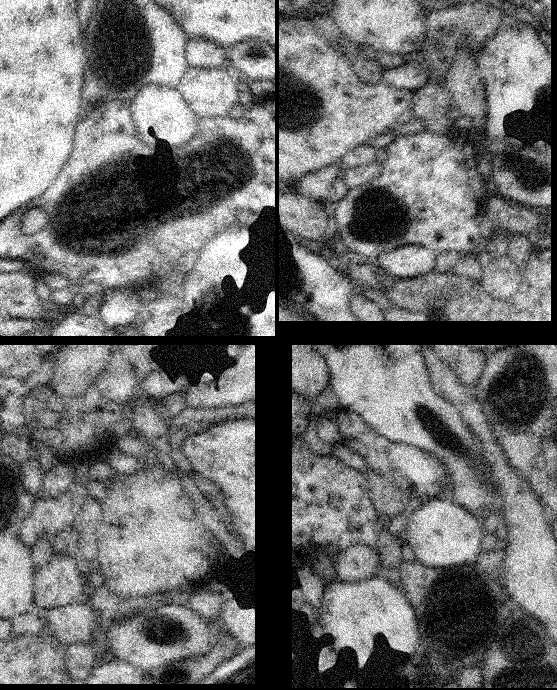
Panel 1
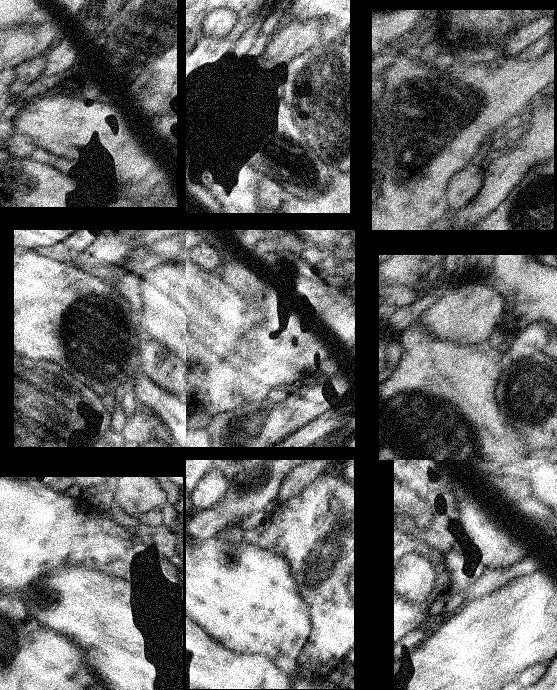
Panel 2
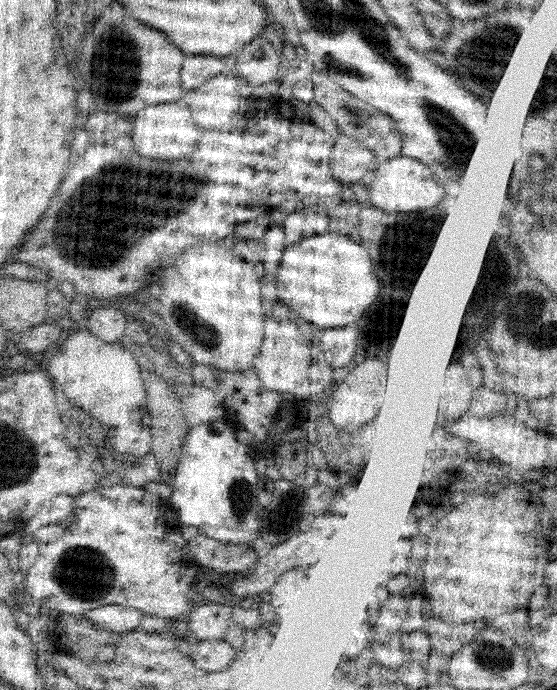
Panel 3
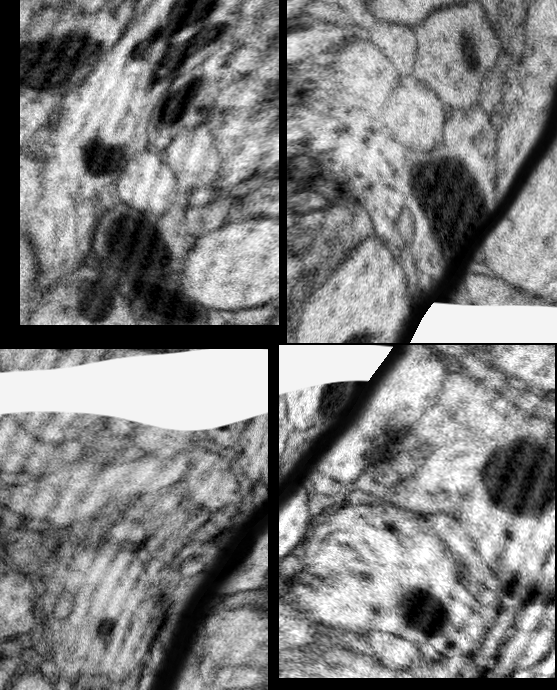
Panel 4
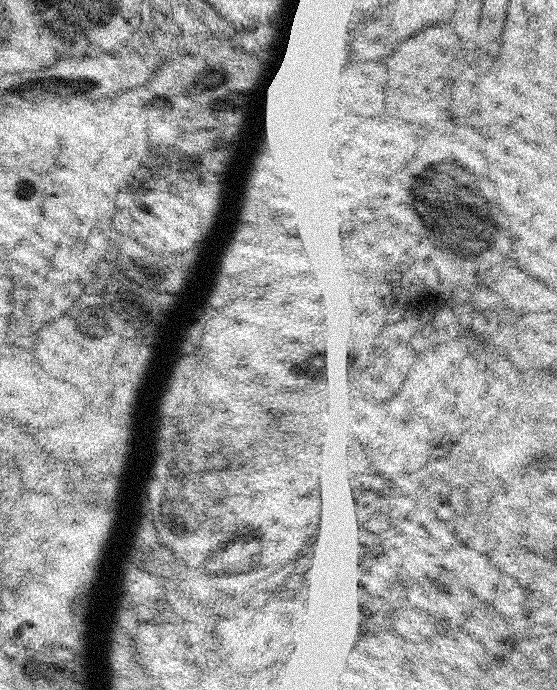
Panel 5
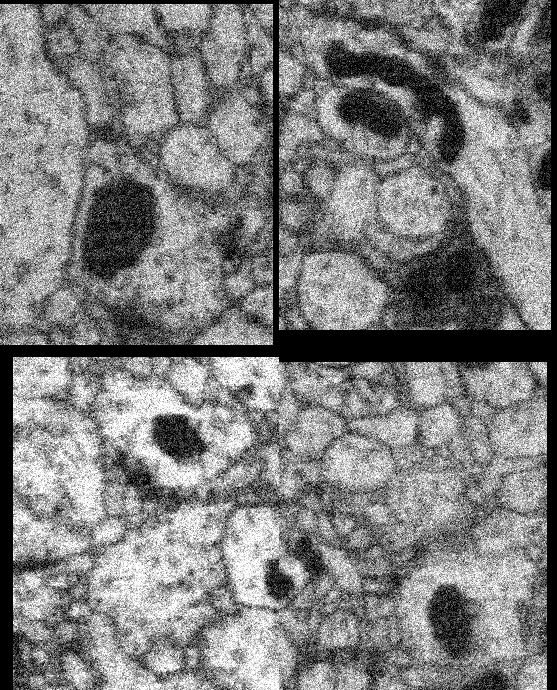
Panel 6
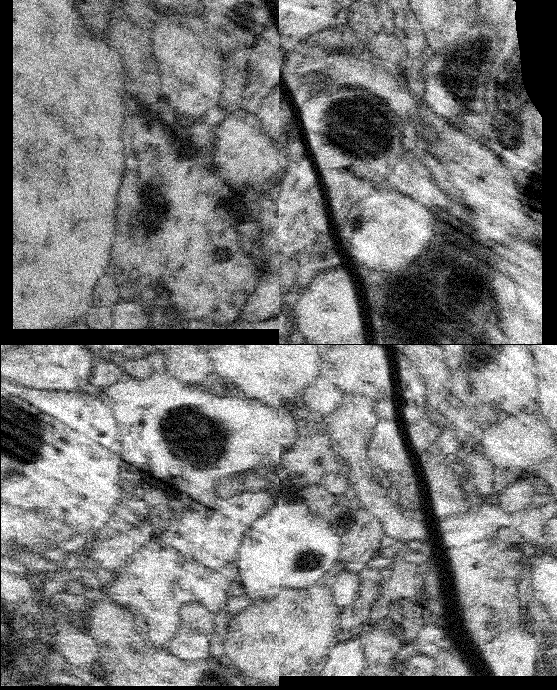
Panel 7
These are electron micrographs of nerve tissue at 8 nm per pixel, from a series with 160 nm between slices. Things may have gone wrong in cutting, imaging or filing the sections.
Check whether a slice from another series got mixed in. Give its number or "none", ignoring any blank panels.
2

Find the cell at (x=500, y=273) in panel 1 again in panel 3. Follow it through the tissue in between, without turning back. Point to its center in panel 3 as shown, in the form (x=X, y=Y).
(x=211, y=655)

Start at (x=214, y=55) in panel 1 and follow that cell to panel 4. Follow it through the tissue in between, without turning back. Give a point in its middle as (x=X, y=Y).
(x=398, y=44)

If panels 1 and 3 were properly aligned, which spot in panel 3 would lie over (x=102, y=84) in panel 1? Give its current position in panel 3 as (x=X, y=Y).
(x=93, y=99)

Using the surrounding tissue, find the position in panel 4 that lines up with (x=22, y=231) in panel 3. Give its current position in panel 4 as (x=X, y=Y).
(x=503, y=231)

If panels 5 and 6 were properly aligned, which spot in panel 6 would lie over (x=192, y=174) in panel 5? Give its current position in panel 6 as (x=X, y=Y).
(x=381, y=142)

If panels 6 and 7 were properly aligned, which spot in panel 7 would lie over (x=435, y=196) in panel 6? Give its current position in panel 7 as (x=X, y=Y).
(x=416, y=214)

